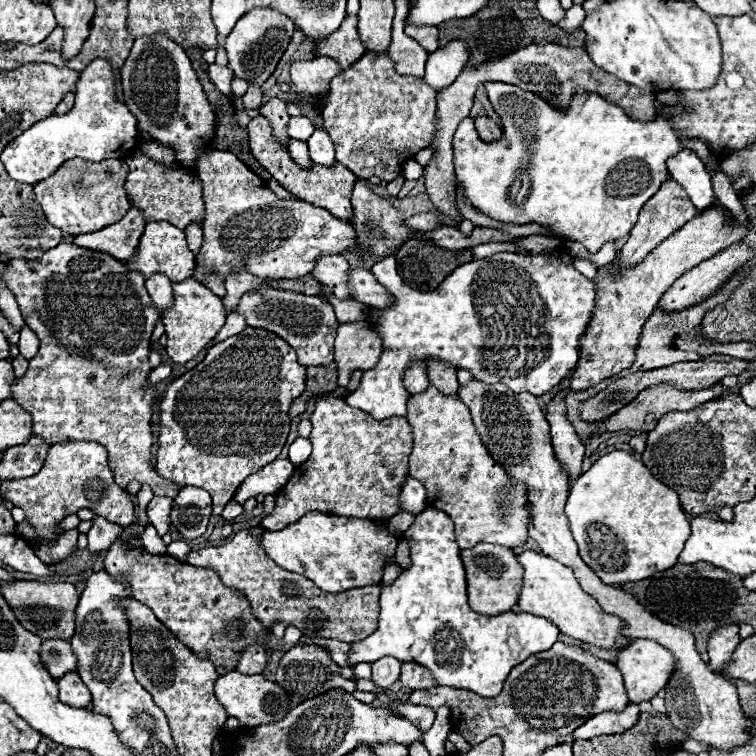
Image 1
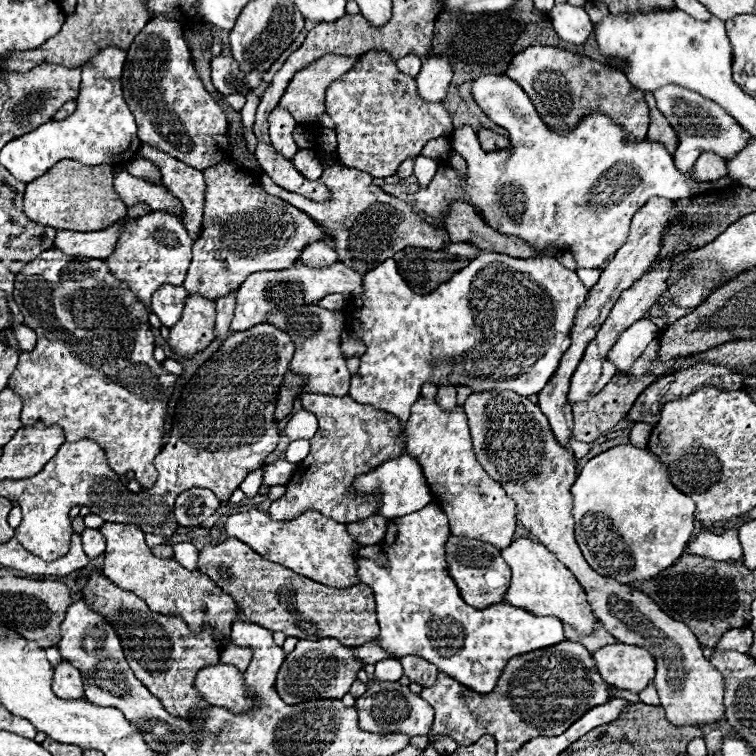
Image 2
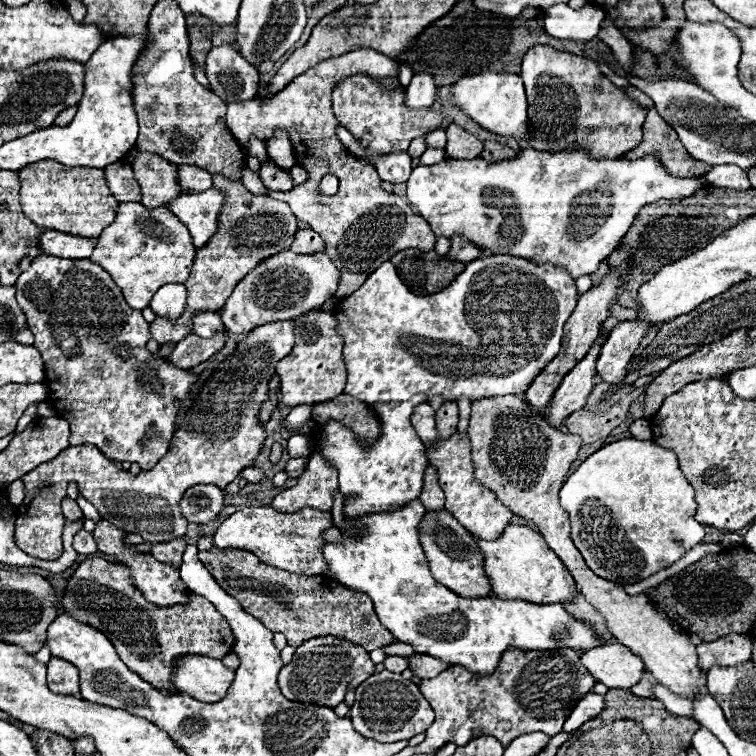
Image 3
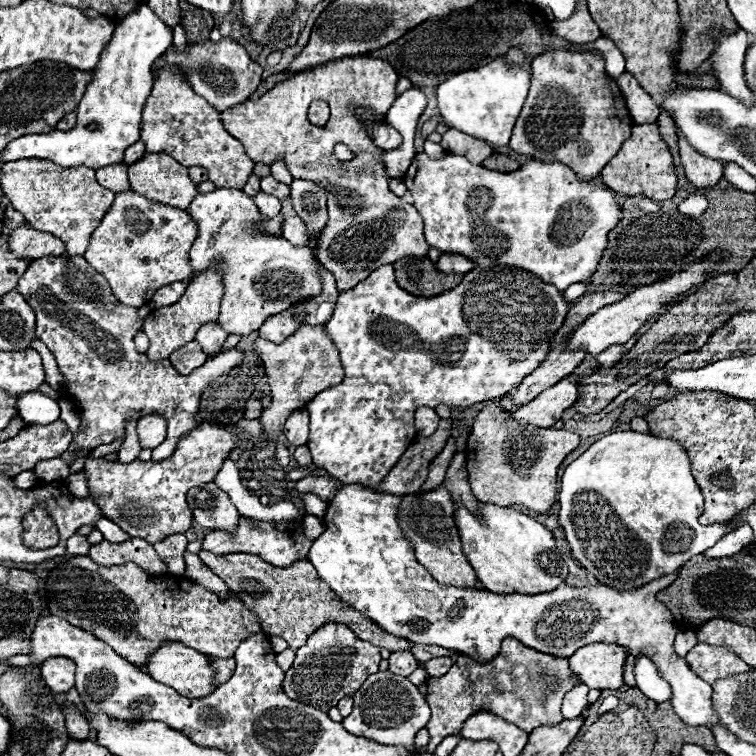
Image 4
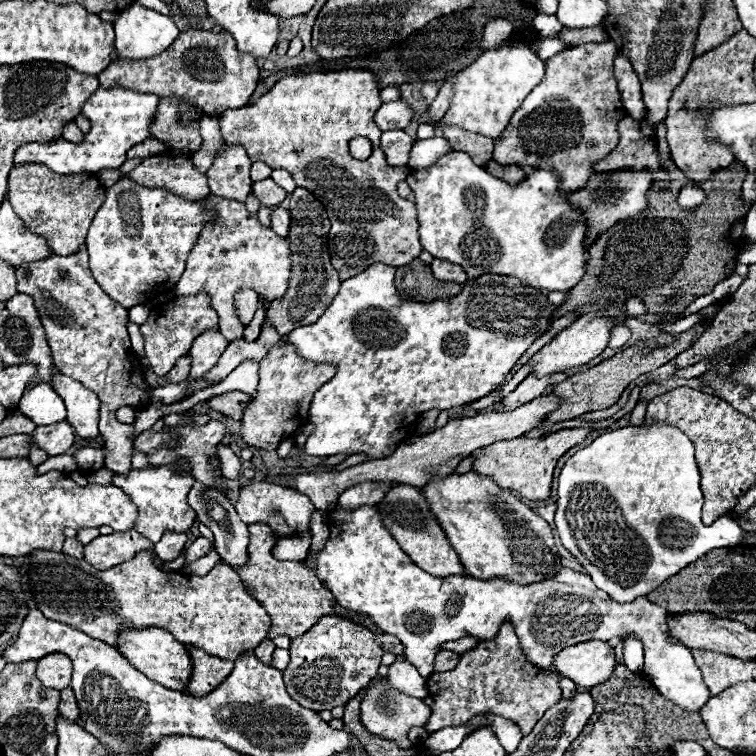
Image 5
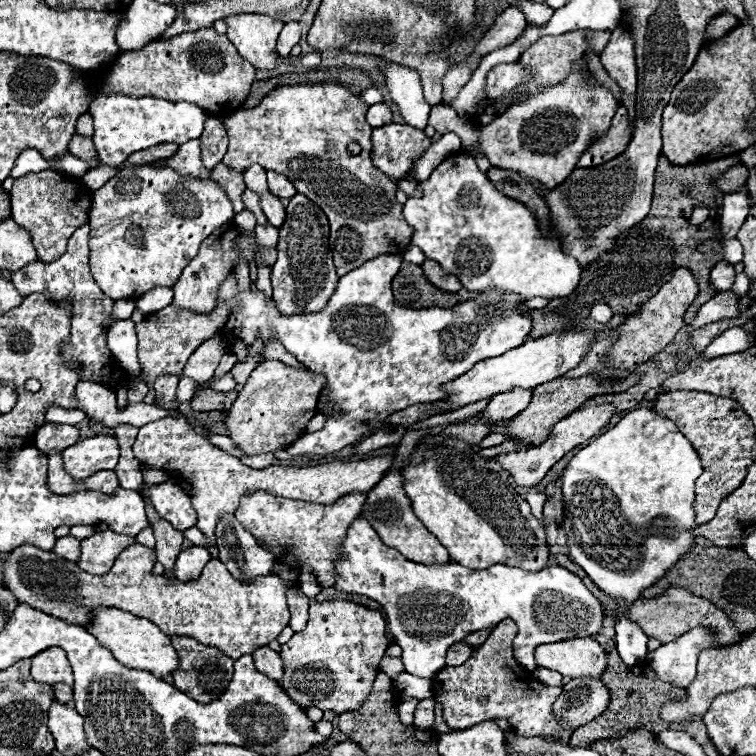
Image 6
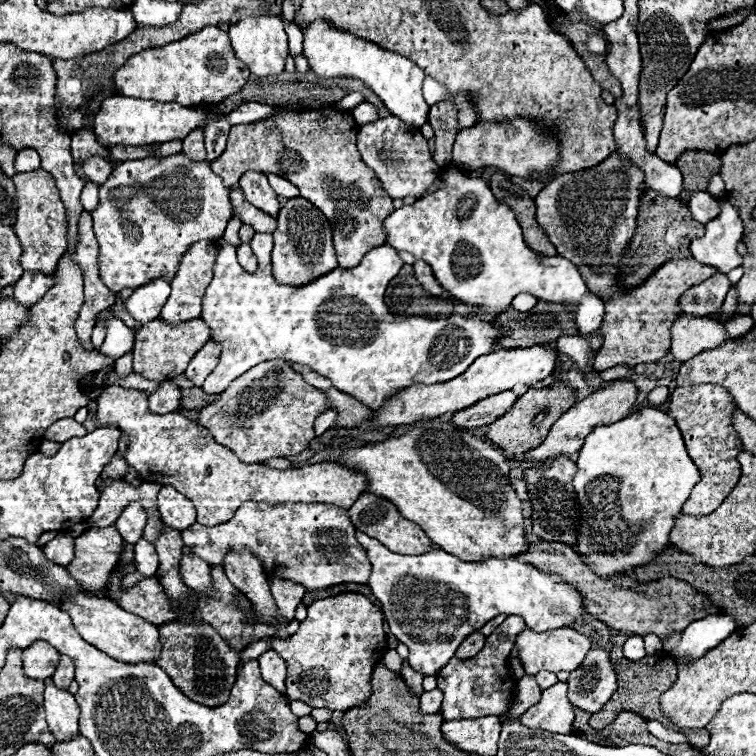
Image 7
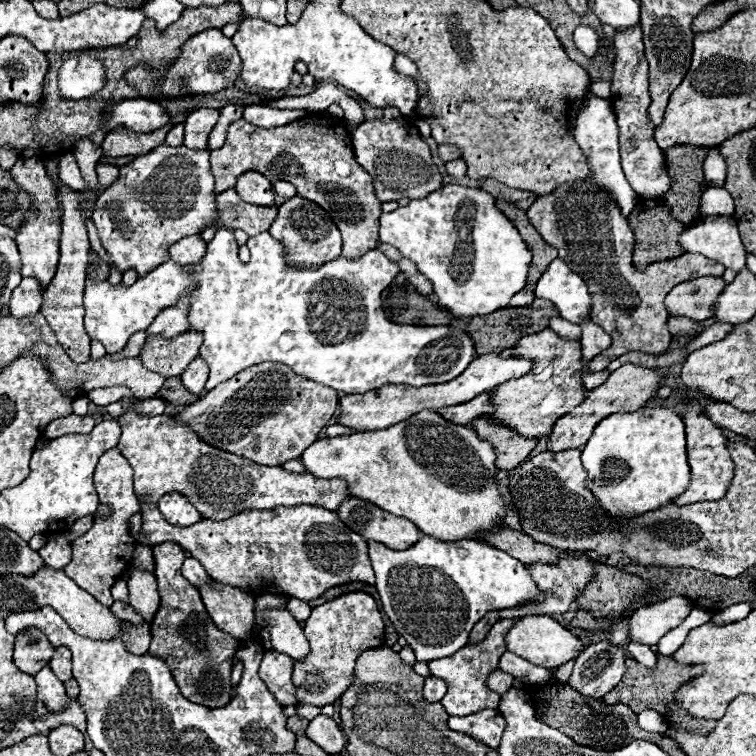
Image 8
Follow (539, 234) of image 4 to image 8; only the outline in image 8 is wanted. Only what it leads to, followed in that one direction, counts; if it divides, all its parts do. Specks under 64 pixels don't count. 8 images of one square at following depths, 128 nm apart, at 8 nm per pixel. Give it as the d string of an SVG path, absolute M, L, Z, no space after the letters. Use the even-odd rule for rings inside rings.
M446 184L446 186L442 186L440 190L428 194L426 198L422 198L422 200L410 200L408 206L396 208L396 210L390 212L390 214L382 214L382 216L380 216L380 240L386 242L386 244L396 246L396 248L404 254L404 258L410 258L410 260L418 266L418 270L420 270L424 276L428 276L428 280L434 284L434 296L438 298L438 304L440 304L444 310L452 312L454 316L468 316L468 318L472 318L472 316L486 316L488 312L496 312L496 310L500 310L500 308L506 308L506 306L510 304L512 296L526 286L526 276L528 276L528 268L530 268L530 262L532 262L532 256L530 256L530 252L528 252L528 248L526 248L520 232L518 232L518 230L514 228L514 224L496 208L494 198L492 198L486 190L482 190L482 188L470 188L470 186L460 186L460 184ZM559 258L554 259L535 287L535 297L554 302L564 320L582 324L590 320L590 294L584 280Z

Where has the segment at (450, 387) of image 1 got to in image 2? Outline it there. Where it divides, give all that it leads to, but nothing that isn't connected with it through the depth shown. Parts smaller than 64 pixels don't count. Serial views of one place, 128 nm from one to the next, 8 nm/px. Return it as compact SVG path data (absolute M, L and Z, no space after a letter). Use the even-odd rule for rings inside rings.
M438 388L436 402L438 402L440 408L444 408L444 410L456 408L456 388Z

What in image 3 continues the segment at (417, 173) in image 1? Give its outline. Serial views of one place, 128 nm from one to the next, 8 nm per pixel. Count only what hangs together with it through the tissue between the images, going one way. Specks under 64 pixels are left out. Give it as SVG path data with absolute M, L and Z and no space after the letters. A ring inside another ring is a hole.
M426 150L422 156L420 156L420 164L422 166L432 166L432 164L438 164L446 160L446 154L442 150Z

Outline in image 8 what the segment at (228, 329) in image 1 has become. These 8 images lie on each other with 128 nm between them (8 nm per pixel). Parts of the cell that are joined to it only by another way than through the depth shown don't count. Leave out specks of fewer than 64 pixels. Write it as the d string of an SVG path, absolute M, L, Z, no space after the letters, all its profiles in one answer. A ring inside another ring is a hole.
M188 236L172 244L168 252L176 264L198 264L206 254L206 242L200 236ZM184 296L184 300L176 300L176 304L172 304L172 308L164 308L164 312L160 312L154 318L154 322L150 324L146 334L170 338L170 336L178 336L186 330L188 330L188 296Z

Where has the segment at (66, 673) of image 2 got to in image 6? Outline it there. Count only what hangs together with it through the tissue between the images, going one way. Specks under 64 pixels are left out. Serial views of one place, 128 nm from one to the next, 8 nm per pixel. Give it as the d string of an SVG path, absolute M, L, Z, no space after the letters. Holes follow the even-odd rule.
M48 648L32 658L32 678L44 684L73 686L74 676L66 652L62 648Z

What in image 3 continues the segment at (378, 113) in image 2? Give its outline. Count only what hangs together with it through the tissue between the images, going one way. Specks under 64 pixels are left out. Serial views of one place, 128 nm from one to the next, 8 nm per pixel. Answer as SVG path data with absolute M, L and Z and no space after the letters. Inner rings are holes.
M354 74L332 90L332 110L336 120L354 136L354 140L364 146L366 154L380 156L388 152L406 152L410 140L422 138L432 130L442 126L444 114L434 108L410 110L404 104L406 86L394 80L374 80L368 74Z

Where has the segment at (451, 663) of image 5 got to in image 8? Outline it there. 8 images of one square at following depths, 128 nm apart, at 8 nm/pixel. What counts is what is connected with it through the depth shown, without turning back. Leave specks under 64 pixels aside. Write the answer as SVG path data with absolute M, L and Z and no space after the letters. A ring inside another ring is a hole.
M498 610L494 612L488 612L488 616L484 616L470 632L470 638L468 638L468 644L478 644L480 640L484 640L484 636L488 634L488 628L498 620Z

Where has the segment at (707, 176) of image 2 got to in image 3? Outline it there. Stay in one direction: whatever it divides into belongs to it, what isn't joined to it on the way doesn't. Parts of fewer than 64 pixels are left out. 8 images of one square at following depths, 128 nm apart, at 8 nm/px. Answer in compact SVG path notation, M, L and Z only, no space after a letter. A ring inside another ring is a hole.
M650 108L646 122L644 122L644 140L634 150L626 152L628 158L642 158L646 154L656 154L670 174L680 178L698 178L704 176L708 170L712 170L712 164L700 162L688 156L686 148L680 144L678 134L668 126L660 114Z

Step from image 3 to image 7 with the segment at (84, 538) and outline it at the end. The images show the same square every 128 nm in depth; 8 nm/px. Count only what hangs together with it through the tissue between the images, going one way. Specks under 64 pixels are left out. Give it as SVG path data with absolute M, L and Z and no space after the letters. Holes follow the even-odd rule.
M62 532L54 540L50 540L42 550L48 556L48 560L54 560L56 564L68 566L74 558L74 538L68 536L66 532Z

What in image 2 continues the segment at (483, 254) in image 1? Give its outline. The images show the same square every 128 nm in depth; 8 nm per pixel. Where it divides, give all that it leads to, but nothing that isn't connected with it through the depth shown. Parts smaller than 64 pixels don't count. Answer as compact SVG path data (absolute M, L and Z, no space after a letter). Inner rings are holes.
M464 242L464 244L450 244L448 248L444 248L448 254L458 254L458 256L466 256L466 258L476 258L478 254L480 254L480 250L476 248L476 246L472 246L472 244L468 244L468 242Z

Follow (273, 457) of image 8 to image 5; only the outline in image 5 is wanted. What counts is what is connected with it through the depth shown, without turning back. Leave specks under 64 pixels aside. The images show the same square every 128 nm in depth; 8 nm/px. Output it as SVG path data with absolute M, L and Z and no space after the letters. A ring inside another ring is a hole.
M286 340L274 344L268 350L268 356L260 360L260 384L258 396L252 398L248 408L242 416L242 438L246 444L262 448L262 450L276 450L278 444L288 434L294 434L300 426L308 422L310 402L316 390L320 390L332 376L336 374L336 364L312 364L312 360L304 360L298 356L296 348Z

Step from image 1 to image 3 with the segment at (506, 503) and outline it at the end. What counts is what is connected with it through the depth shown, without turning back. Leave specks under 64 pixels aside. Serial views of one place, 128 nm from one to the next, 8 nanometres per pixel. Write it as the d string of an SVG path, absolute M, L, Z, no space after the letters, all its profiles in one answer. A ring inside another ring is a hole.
M426 402L418 404L412 412L412 426L418 432L422 444L426 446L426 458L428 464L436 468L440 488L446 494L446 510L456 516L456 520L476 538L482 540L498 540L504 534L504 528L510 524L512 512L498 502L496 494L488 488L480 486L480 482L474 478L474 462L472 462L472 446L466 434L460 434L458 430L442 440L436 432L436 420L434 420L434 408Z

